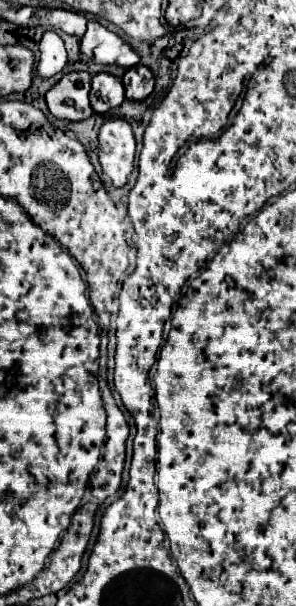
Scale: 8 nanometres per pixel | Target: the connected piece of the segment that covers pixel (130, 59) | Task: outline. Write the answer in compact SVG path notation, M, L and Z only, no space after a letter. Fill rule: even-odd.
M88 22L88 30L80 40L80 52L96 64L116 64L122 68L132 68L140 62L138 54L100 22Z

